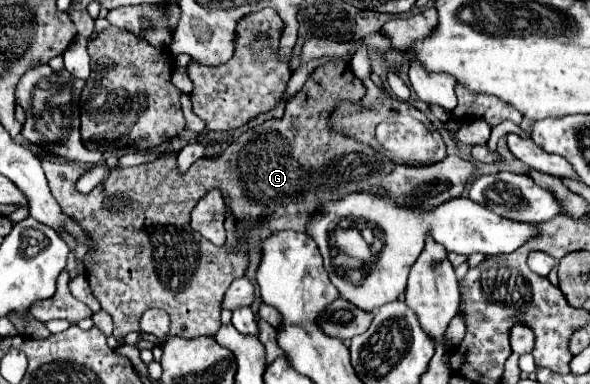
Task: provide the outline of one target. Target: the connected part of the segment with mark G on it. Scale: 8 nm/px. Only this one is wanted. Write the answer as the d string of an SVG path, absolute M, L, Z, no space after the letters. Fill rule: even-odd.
M309 38L301 48L301 64L307 64L313 58L329 58L329 62L317 66L303 84L303 88L287 100L285 116L265 120L263 124L241 132L217 158L203 156L197 162L193 162L185 174L177 174L175 154L165 154L141 166L115 170L89 196L83 196L75 190L75 180L87 168L91 168L91 164L77 166L69 162L57 162L51 158L45 158L41 162L45 176L49 180L51 194L55 194L55 200L59 202L63 214L67 214L67 218L71 218L73 222L79 222L79 226L87 230L91 244L95 246L95 250L87 254L87 280L101 308L113 318L115 338L125 338L129 332L139 332L139 318L147 308L163 308L171 316L169 336L181 336L181 338L213 336L215 330L219 330L221 300L227 288L231 286L231 282L243 276L247 268L247 258L245 258L245 246L239 244L237 250L225 250L223 246L213 246L201 234L195 234L191 230L189 214L197 204L197 200L211 188L219 188L223 192L223 198L231 204L237 222L253 222L257 218L265 218L273 232L287 228L303 232L317 204L321 204L323 200L339 200L341 196L357 190L375 192L377 188L385 188L391 194L391 198L395 198L399 204L423 206L423 208L433 208L449 198L457 198L463 194L465 184L475 174L473 162L467 162L459 156L447 156L445 160L431 166L393 164L389 158L375 152L371 146L359 144L353 138L345 138L329 130L327 116L333 110L333 106L341 98L359 100L367 92L363 82L351 72L349 58L353 52L355 52L353 40L335 42L325 38ZM109 194L129 196L133 200L131 208L119 208L113 212L105 210L103 196Z

